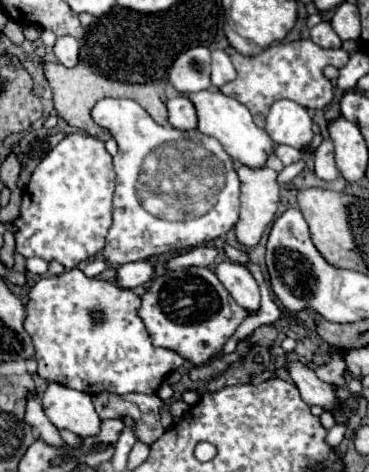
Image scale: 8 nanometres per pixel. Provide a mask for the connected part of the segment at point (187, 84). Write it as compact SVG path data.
M193 47L177 57L169 71L169 81L179 95L211 89L211 51L207 47Z

